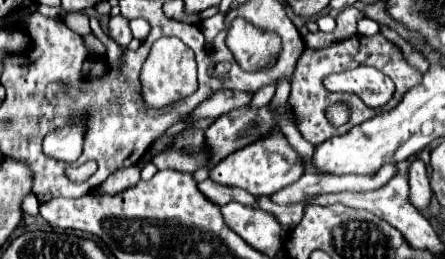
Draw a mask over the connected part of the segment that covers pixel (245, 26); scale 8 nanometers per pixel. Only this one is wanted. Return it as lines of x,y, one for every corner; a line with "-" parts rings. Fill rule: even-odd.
238,17
228,31
226,45
232,49
238,65
252,71
270,61
270,57
280,49
280,39
276,33
260,30

